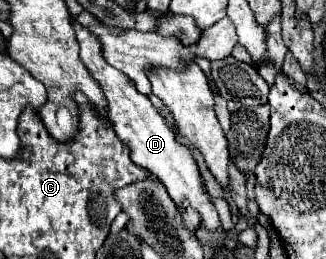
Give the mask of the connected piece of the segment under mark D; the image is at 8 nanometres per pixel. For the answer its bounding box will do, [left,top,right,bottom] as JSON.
[72,23,220,231]

